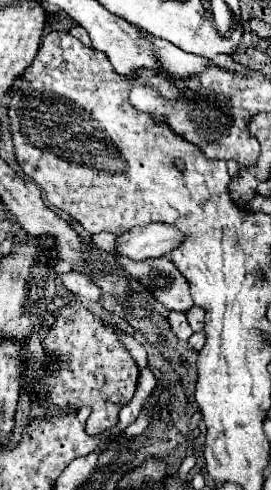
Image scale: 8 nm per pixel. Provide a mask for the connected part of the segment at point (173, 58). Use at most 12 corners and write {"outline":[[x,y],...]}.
{"outline":[[150,36],[162,68],[184,78],[212,66],[178,46]]}

